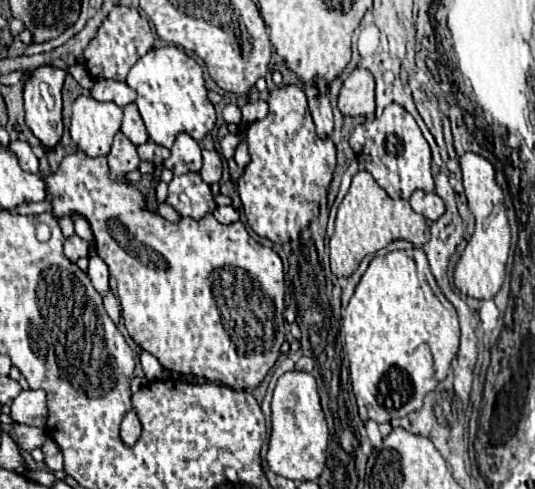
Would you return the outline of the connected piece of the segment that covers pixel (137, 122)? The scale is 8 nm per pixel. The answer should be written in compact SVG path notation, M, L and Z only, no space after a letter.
M135 103L131 105L125 105L123 107L123 123L121 123L121 131L133 141L133 145L141 145L149 139L147 135L147 129L145 129L145 123L139 115L139 109Z

